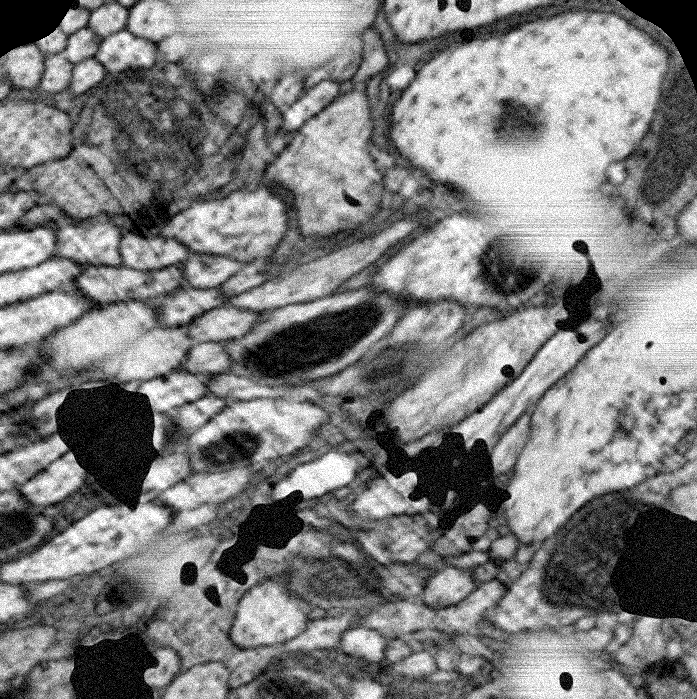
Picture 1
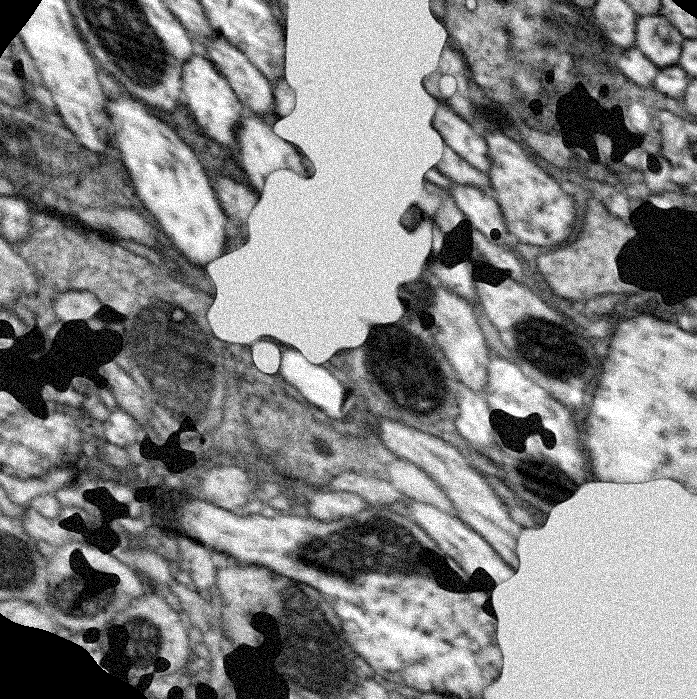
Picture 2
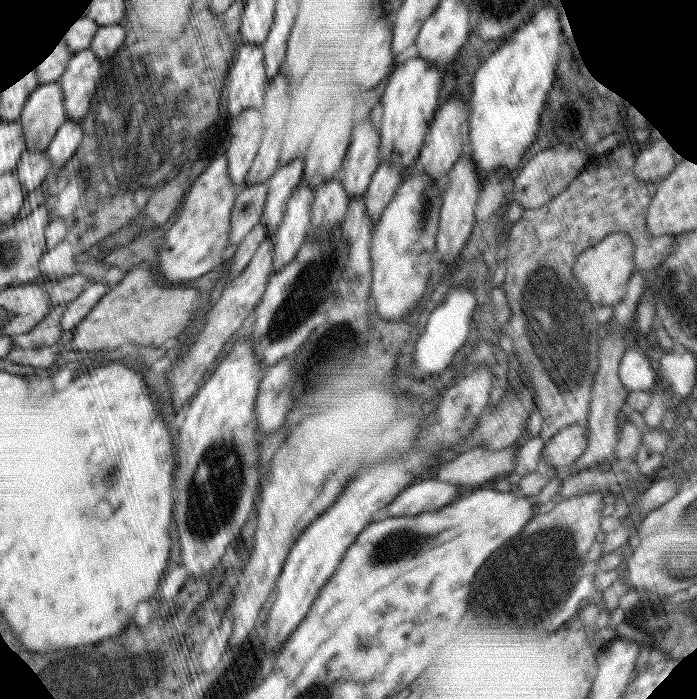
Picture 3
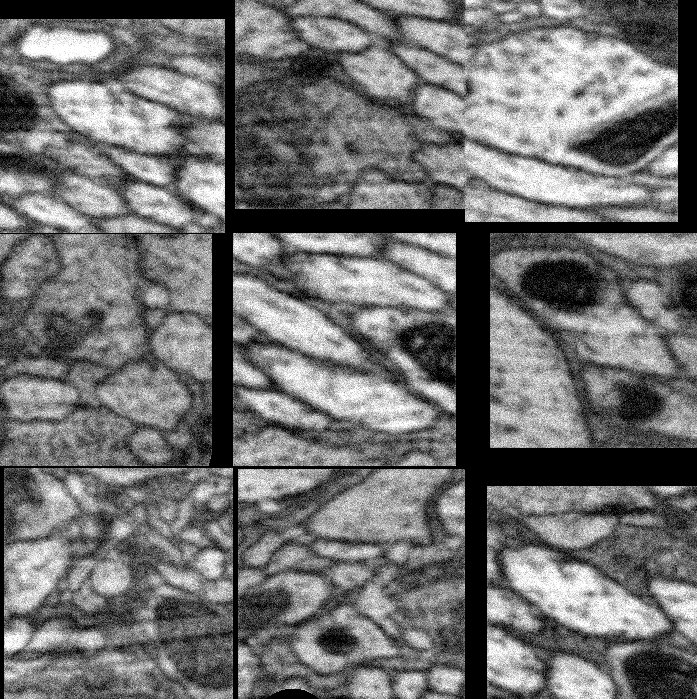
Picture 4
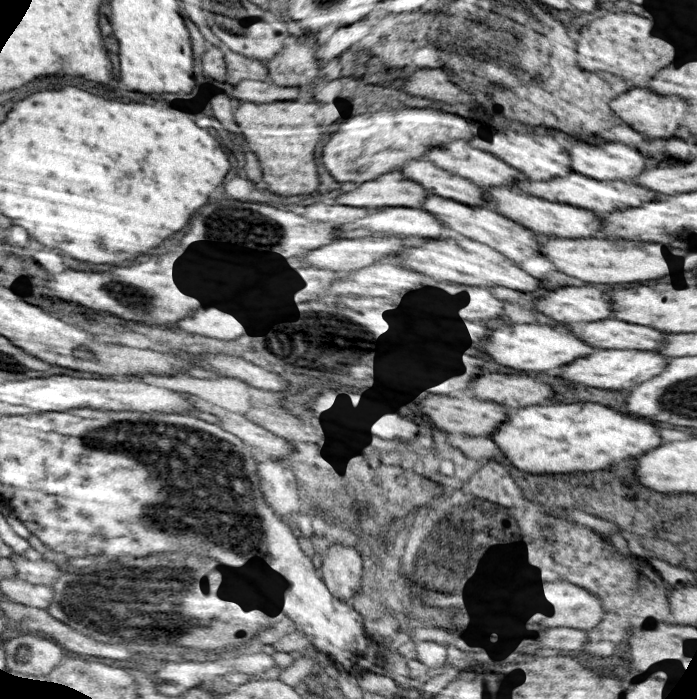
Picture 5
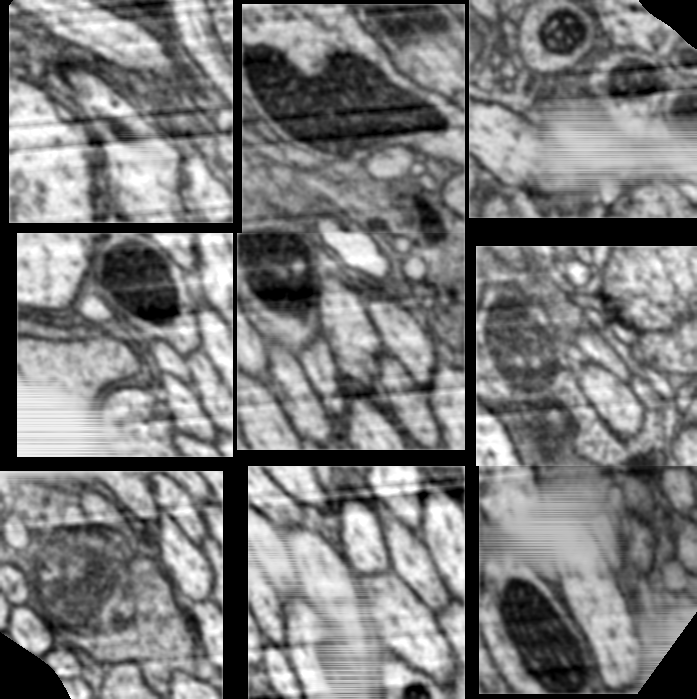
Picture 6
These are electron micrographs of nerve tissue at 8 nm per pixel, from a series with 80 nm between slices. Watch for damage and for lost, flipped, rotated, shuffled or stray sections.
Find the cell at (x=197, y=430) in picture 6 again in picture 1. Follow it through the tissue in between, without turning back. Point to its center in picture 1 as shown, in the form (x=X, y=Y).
(x=206, y=271)

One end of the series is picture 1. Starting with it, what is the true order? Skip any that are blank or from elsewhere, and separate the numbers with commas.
1, 3, 4, 2, 5, 6

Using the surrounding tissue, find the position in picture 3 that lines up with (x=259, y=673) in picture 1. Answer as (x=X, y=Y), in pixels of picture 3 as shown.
(x=656, y=274)

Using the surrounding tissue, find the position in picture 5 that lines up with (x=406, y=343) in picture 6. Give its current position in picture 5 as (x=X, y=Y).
(x=454, y=412)

